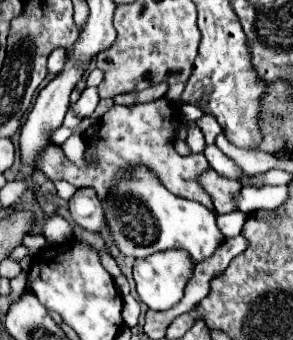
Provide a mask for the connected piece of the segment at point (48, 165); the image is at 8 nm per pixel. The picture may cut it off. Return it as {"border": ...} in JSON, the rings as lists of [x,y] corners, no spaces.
{"border":[[[166,98],[148,102],[148,104],[136,104],[136,106],[112,106],[110,112],[104,114],[100,120],[100,126],[92,138],[86,138],[86,168],[78,168],[60,146],[50,144],[40,152],[40,160],[36,160],[36,166],[52,180],[66,180],[74,184],[76,188],[90,186],[96,190],[98,198],[104,202],[104,196],[112,190],[112,184],[118,184],[120,174],[124,178],[130,178],[130,170],[136,166],[146,166],[158,180],[176,196],[196,200],[204,204],[206,208],[212,208],[210,196],[202,190],[198,184],[198,174],[208,168],[208,162],[204,154],[190,154],[190,156],[180,156],[174,150],[174,128],[172,120],[180,118],[180,112],[176,106],[172,106]]]}

